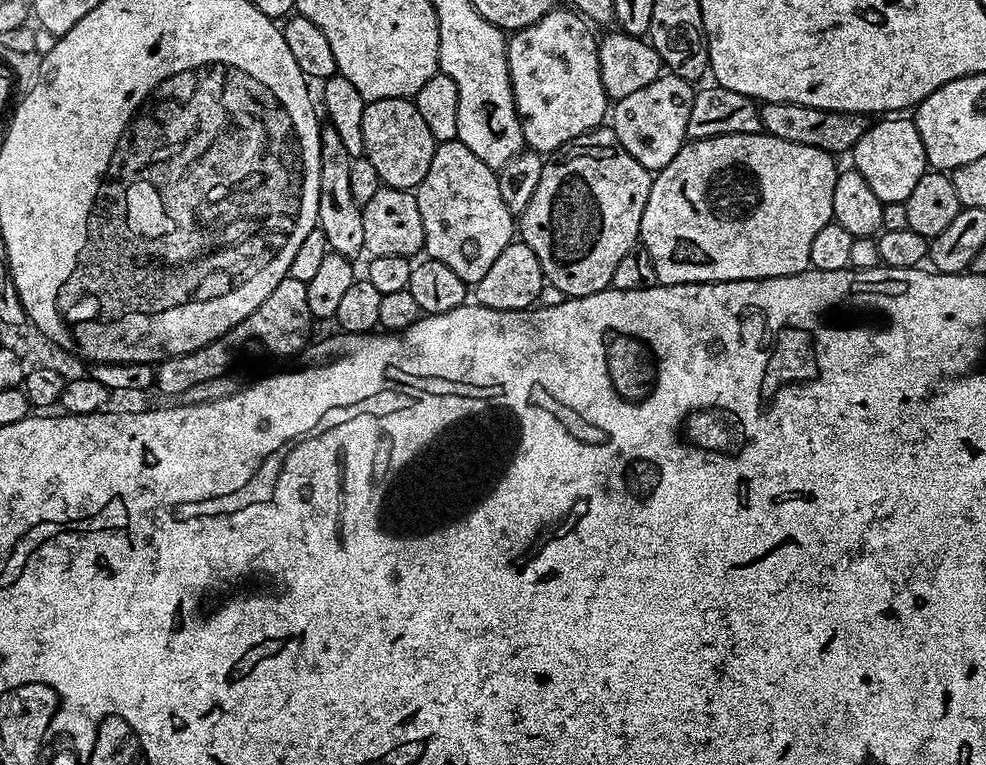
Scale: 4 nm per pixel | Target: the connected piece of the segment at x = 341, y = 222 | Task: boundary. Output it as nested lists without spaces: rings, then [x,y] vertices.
[[[323,125],[320,129],[320,189],[318,190],[318,227],[322,234],[326,234],[326,242],[331,251],[349,258],[356,258],[364,252],[364,239],[362,238],[362,208],[356,203],[354,194],[350,194],[350,166],[353,157],[349,156],[346,146],[341,144],[338,132],[332,125]]]

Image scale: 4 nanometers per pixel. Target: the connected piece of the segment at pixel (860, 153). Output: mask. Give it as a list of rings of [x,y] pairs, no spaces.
[[[880,118],[858,138],[858,142],[850,153],[855,171],[866,178],[870,190],[878,194],[883,204],[902,204],[910,198],[914,186],[918,186],[918,178],[929,171],[930,165],[926,158],[926,150],[922,146],[922,138],[918,134],[915,123],[911,119]]]

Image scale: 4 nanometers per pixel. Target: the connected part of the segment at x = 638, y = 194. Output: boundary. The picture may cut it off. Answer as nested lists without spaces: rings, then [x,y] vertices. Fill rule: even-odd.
[[[601,126],[557,148],[551,159],[545,163],[544,169],[542,170],[542,178],[538,178],[538,186],[534,190],[534,198],[530,198],[526,210],[519,213],[518,216],[519,239],[526,246],[530,246],[530,250],[534,250],[534,255],[538,257],[538,262],[544,271],[545,281],[558,287],[559,290],[564,292],[565,297],[568,298],[574,296],[589,296],[595,292],[601,292],[603,288],[609,287],[614,278],[614,269],[618,266],[621,258],[625,256],[626,250],[637,247],[640,238],[642,214],[646,210],[646,202],[650,198],[653,179],[653,173],[649,172],[647,168],[643,168],[642,165],[625,150],[625,147],[618,141],[616,132],[613,131],[610,126]]]

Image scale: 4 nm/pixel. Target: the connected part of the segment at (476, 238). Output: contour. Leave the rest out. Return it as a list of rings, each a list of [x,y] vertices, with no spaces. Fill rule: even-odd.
[[[445,140],[437,143],[430,170],[426,170],[426,178],[422,178],[414,191],[418,211],[422,214],[423,251],[427,259],[442,262],[442,266],[450,266],[450,270],[454,270],[454,274],[458,274],[464,284],[476,285],[486,275],[486,270],[490,270],[498,254],[502,254],[502,250],[506,250],[506,246],[514,240],[514,213],[506,206],[506,202],[502,202],[497,173],[460,140]]]

